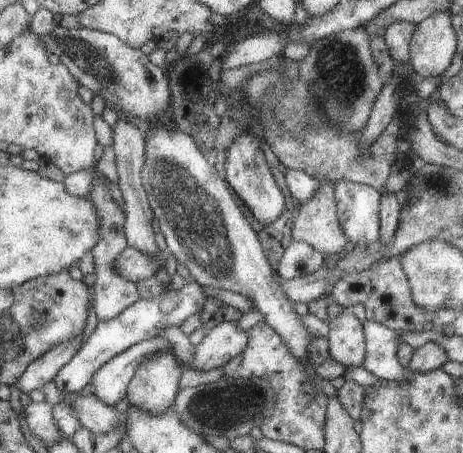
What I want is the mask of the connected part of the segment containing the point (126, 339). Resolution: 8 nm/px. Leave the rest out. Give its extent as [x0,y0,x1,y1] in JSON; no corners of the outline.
[54,281,208,394]

